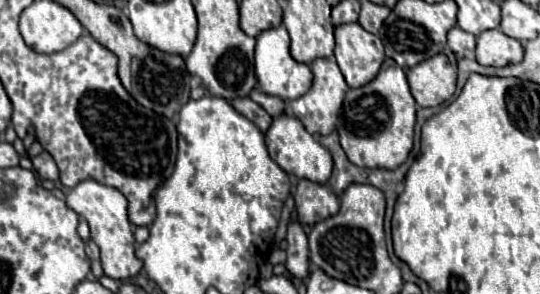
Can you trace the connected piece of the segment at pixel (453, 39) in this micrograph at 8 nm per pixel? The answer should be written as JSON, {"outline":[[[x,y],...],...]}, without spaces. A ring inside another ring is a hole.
{"outline":[[[453,26],[447,32],[447,44],[457,58],[473,58],[475,56],[475,36],[467,34],[459,26]]]}

